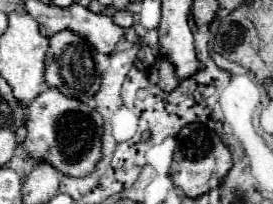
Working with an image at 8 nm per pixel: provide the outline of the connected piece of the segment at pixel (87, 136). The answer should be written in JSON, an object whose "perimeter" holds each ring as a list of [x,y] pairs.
{"perimeter":[[[47,86],[27,106],[27,114],[29,114],[25,124],[27,136],[23,146],[33,160],[45,158],[45,162],[49,162],[61,174],[67,176],[87,176],[93,172],[95,164],[101,160],[101,132],[103,132],[103,120],[97,110],[83,104],[81,100],[61,94],[53,86]]]}

